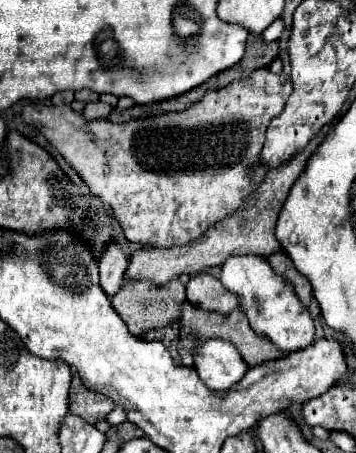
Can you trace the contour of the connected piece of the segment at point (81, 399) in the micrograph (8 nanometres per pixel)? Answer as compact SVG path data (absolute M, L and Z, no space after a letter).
M73 374L71 390L69 390L69 408L75 414L79 414L85 422L97 424L107 418L107 414L115 408L115 402L105 398L103 394L85 388L79 374Z

